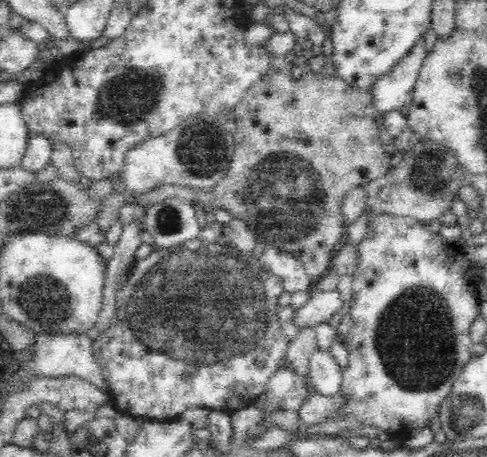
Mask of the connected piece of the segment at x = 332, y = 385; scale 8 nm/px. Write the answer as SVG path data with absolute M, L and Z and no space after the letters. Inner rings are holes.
M318 346L307 356L307 370L304 378L309 389L323 395L333 394L339 388L341 373L339 364L329 350Z

